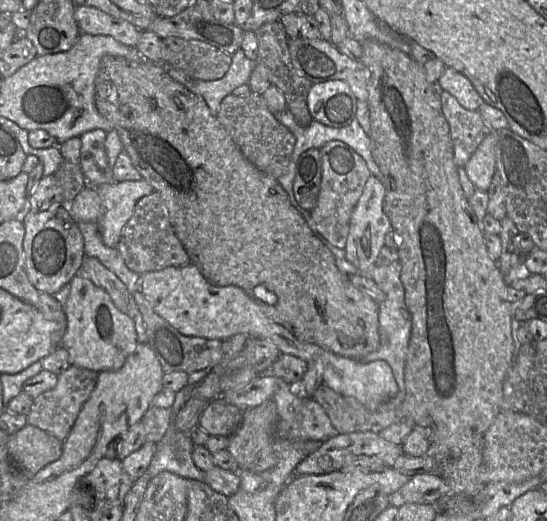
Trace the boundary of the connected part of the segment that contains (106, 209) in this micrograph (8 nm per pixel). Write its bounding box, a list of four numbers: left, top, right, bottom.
[94,179,154,248]

